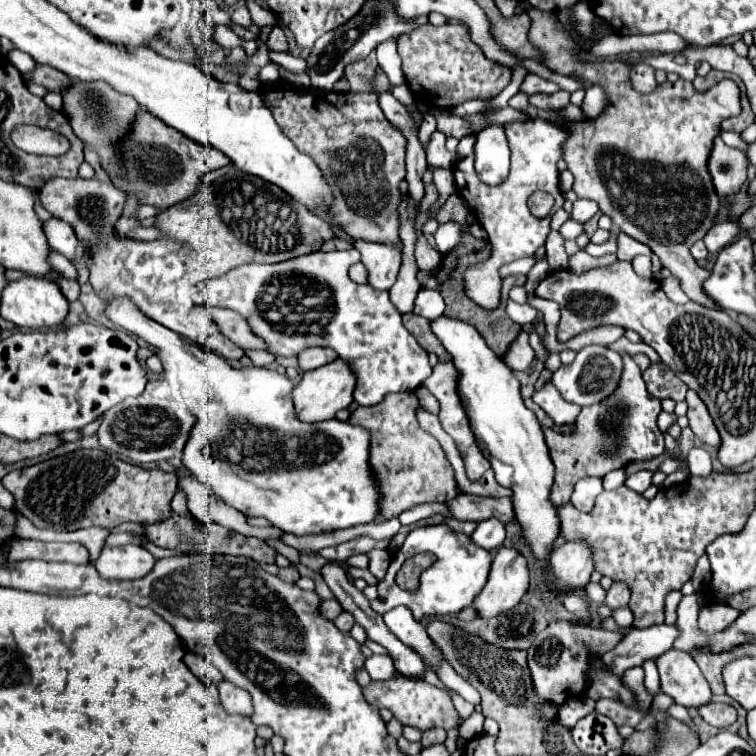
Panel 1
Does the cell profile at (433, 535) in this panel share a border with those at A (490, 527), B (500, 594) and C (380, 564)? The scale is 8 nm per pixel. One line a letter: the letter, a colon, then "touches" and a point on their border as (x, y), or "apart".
A: touches (479, 546)
B: touches (485, 581)
C: touches (387, 568)

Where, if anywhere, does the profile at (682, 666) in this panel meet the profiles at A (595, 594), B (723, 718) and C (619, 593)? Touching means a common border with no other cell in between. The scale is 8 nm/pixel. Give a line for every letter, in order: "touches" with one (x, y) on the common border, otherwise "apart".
A: apart
B: touches (705, 703)
C: apart

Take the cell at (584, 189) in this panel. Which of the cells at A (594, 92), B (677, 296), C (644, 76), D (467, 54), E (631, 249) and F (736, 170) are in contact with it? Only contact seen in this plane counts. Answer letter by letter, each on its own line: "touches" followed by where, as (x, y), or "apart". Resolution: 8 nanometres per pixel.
A: touches (604, 104)
B: touches (681, 286)
C: touches (635, 87)
D: apart
E: touches (635, 239)
F: touches (707, 168)

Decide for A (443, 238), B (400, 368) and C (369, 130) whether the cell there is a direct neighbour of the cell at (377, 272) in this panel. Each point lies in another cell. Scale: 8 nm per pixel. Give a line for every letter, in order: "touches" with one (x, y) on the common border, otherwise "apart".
A: apart
B: touches (376, 288)
C: touches (380, 243)

